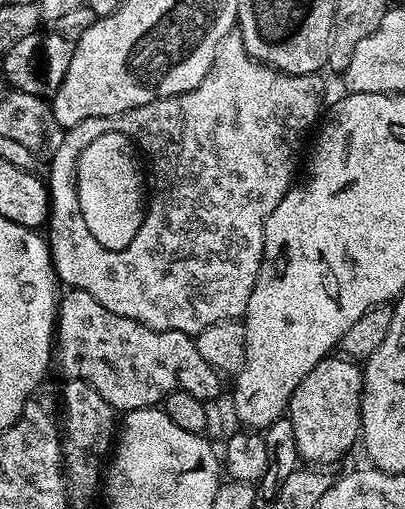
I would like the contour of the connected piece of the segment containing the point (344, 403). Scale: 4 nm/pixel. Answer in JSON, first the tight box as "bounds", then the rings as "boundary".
{"bounds":[287,354,363,466],"boundary":[[[330,354],[313,367],[311,374],[299,382],[293,397],[289,399],[287,419],[295,426],[297,455],[306,465],[329,466],[341,460],[358,443],[361,435],[361,378],[363,372],[354,361],[341,354]]]}

